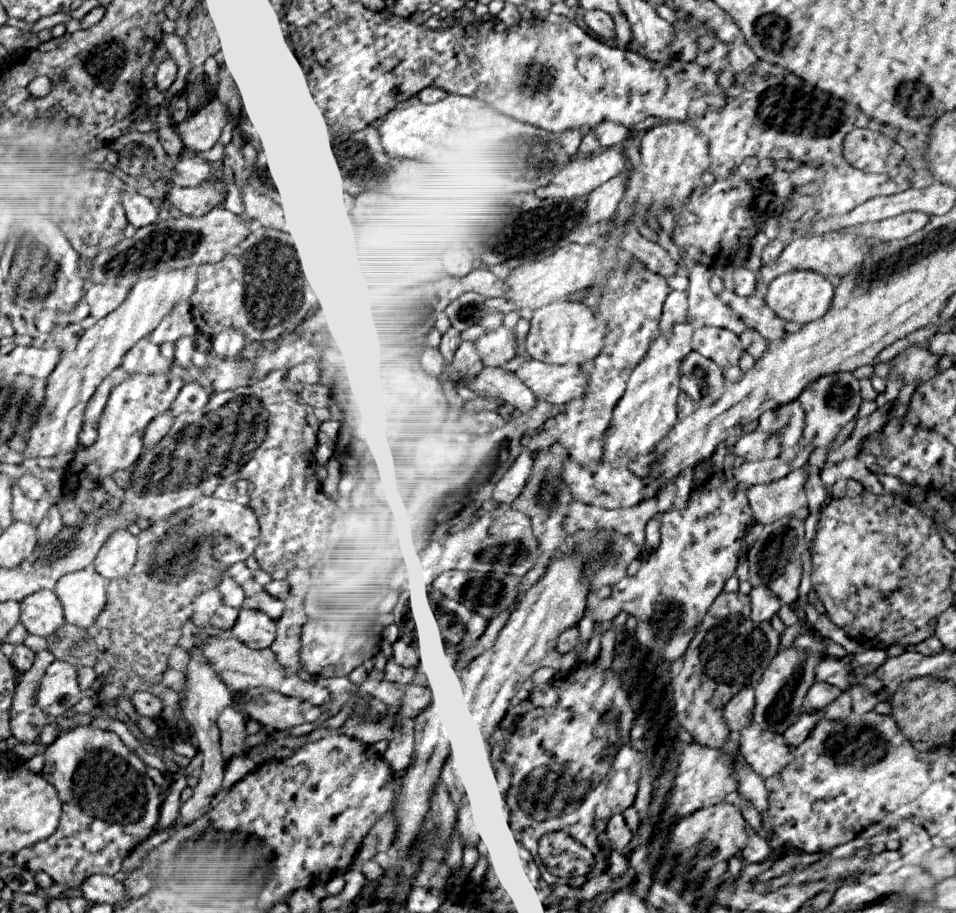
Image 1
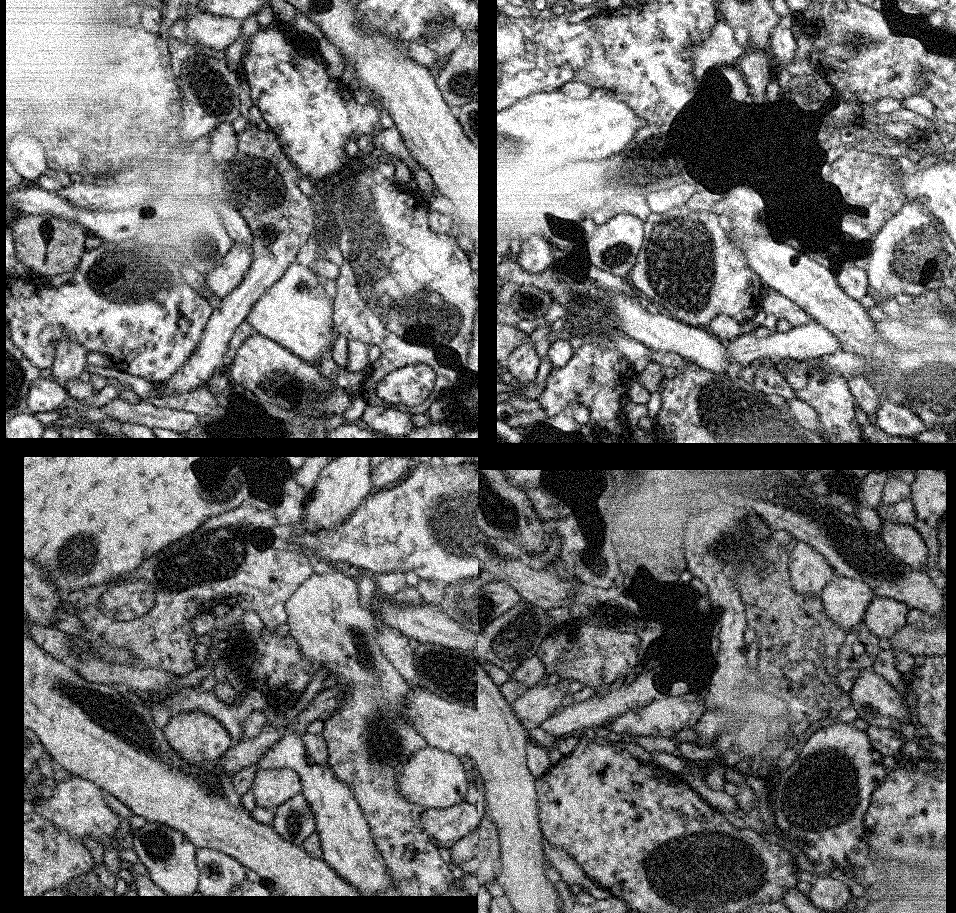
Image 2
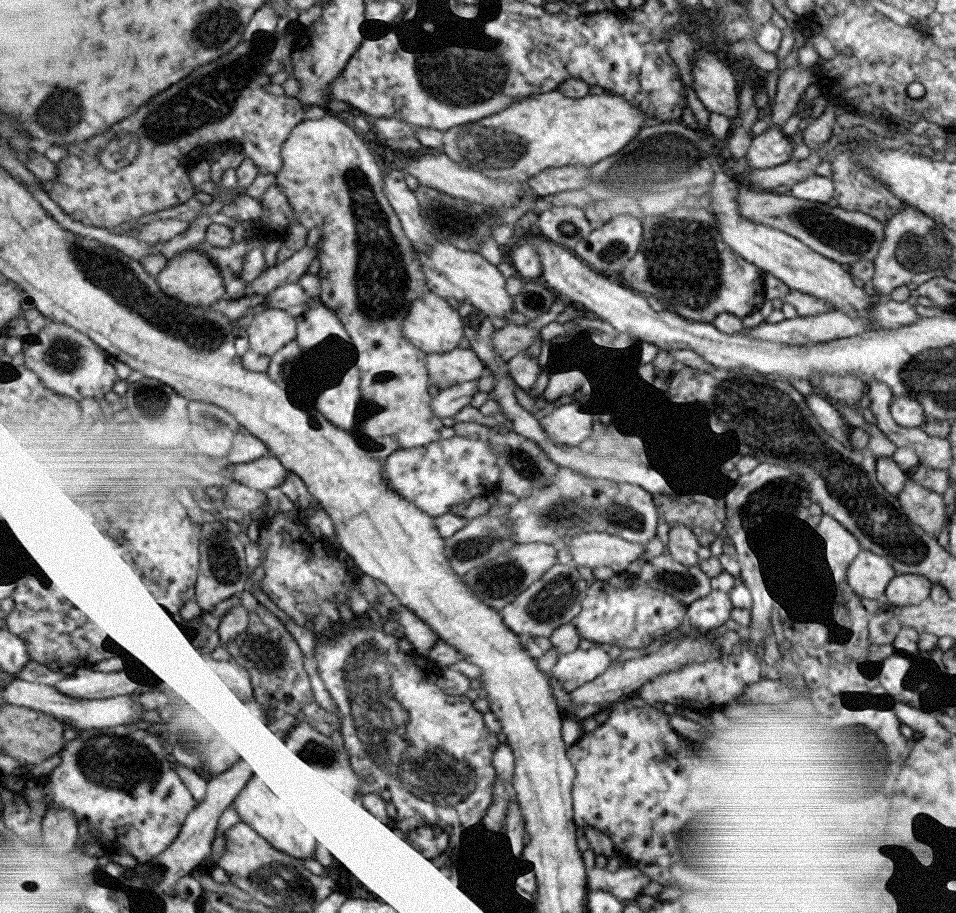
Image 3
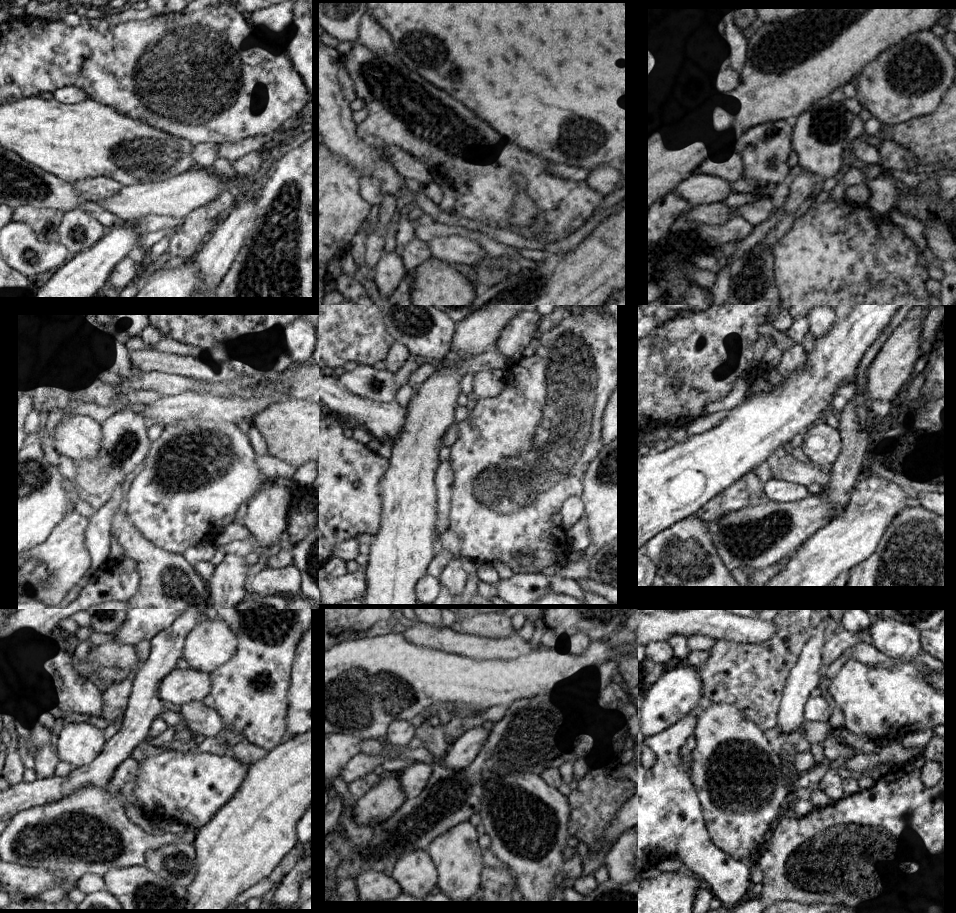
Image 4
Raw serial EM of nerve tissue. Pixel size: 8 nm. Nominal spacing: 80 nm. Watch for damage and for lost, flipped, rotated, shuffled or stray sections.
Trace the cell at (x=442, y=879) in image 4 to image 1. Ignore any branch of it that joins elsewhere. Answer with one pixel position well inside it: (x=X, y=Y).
(x=118, y=556)

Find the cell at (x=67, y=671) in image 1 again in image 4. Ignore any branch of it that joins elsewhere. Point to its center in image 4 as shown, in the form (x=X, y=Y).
(x=676, y=694)

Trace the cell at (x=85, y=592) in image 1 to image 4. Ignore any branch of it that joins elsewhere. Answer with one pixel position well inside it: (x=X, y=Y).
(x=416, y=871)

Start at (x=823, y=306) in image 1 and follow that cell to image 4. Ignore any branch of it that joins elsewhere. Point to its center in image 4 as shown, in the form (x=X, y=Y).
(x=438, y=291)

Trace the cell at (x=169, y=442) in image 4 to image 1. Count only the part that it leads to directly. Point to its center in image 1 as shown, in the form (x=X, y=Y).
(x=854, y=773)

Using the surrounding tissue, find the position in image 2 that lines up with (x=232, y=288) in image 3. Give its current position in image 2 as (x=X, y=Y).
(x=241, y=741)

